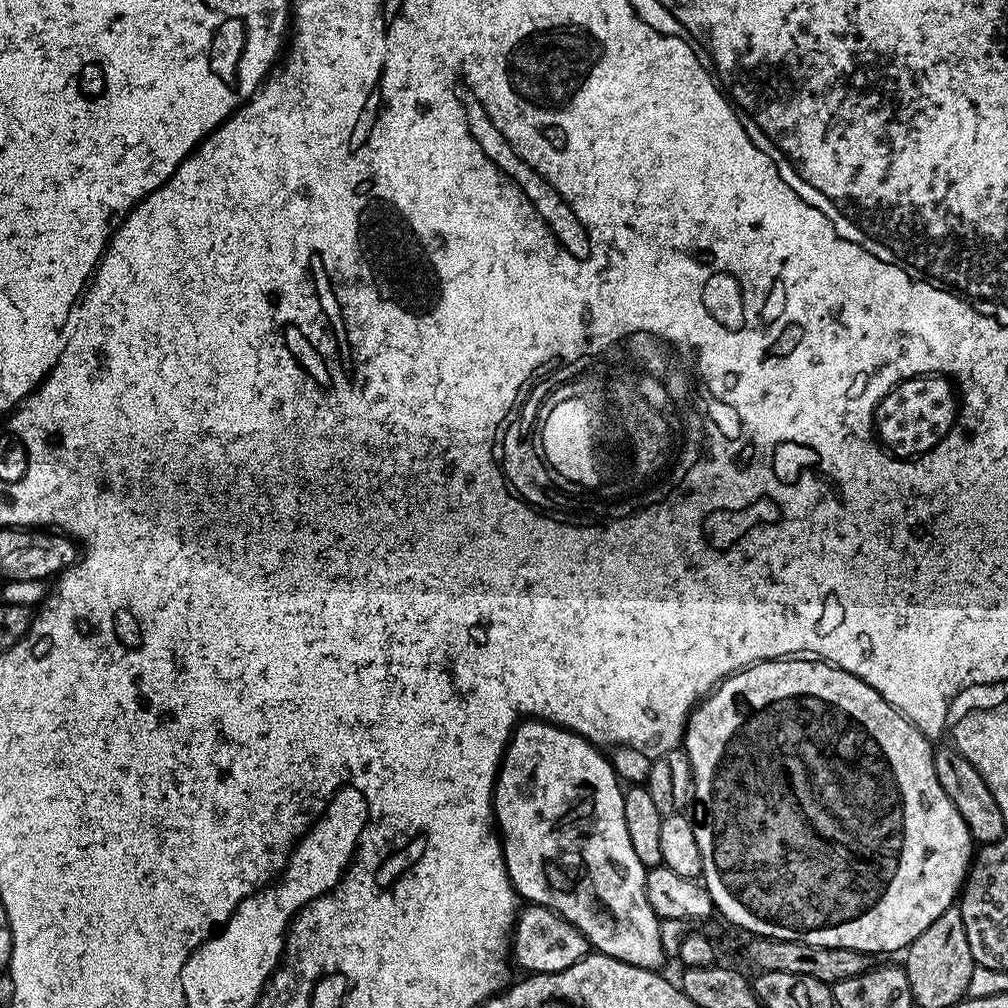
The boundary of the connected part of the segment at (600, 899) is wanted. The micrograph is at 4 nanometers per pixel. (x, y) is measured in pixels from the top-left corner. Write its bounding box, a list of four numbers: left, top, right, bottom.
[492,718,666,969]

